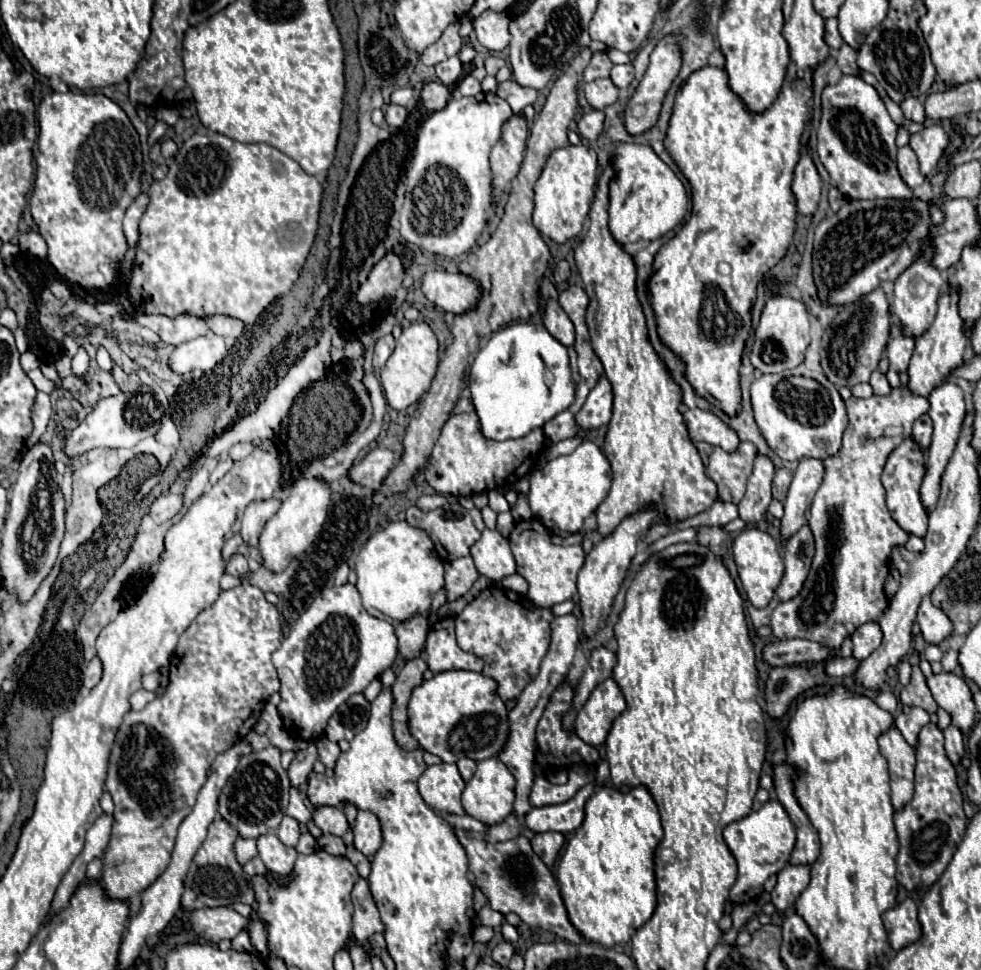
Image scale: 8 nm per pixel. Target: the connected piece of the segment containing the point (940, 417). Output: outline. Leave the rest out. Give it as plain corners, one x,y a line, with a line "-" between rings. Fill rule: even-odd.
945,382
941,386
937,386
931,394
929,394
929,416
933,420
933,438
931,438
931,446
927,448
927,460
925,460
925,476
923,476
923,482
921,482
921,488
919,488
919,496
921,496
921,504
925,508
925,512
929,514
935,504
937,504
937,498
939,498
939,484
941,484
941,476
945,472
945,466
947,462
951,460
953,456
953,450
955,450
955,444
957,444
957,438
959,438
959,432
961,432
961,424
963,424
963,418
965,418
965,400
963,400
963,390
953,384
953,382

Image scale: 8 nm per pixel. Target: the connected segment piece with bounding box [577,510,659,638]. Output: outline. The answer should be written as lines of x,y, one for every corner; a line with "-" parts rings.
645,510
639,514
633,514
629,518
625,518
611,536
603,538
585,558
583,568
579,570
579,578
577,578
577,594
579,594
579,608
581,608
581,620
583,620
583,636
591,638
595,636
603,626
605,620
611,612
613,600
621,588
621,582
625,578
625,572
631,564
631,558
635,556
635,548
637,542
641,538
641,534
645,534
649,530
649,526
653,522
659,520
659,514
655,510

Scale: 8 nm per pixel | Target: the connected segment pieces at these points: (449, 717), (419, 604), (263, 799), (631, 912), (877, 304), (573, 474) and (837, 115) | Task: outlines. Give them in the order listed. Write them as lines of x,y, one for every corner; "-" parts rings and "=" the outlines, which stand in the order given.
449,670
435,674
431,680
423,680
419,686
413,688
407,704
407,726
411,736
419,742
425,752
439,756
443,762
457,762
465,756
471,760
485,760
497,756
497,752
501,752
501,748
505,746
509,722
505,702
497,696
495,688
497,684
491,678
469,670
=
405,520
401,522
389,522
383,530
375,532
365,546
361,548
359,556
357,556
357,590
363,598
363,604
369,602
373,608
377,608
381,614
389,616
391,620
403,622
415,614
427,614
431,608
431,600
433,594
443,588
445,580
443,580
443,562
439,560
431,538
427,536
427,532
409,526
=
275,746
243,756
233,772
233,778
229,778
221,790
219,814
237,830
239,838
259,838
261,834
267,834
281,824
285,804
289,802
291,782
287,772
281,768
279,758
281,752
=
637,786
629,794
601,788
585,804
585,820
567,842
557,866
561,896
575,930
601,946
625,946
631,934
645,924
655,910
653,848
663,838
657,806
647,788
=
881,288
847,304
839,310
835,320
823,332
821,340
821,368
835,386
853,388
859,382
869,382
871,372
877,370
879,358
885,350
891,332
891,312
887,296
=
589,440
581,442
573,454
557,456
545,466
537,466
529,476
529,506
533,514
547,526
563,532
577,532
583,520
591,516
611,488
611,466
603,452
=
843,74
833,86
825,86
817,152
831,176
831,184
845,196
859,198
913,198
913,192
897,172
897,124
891,120
879,92
859,76

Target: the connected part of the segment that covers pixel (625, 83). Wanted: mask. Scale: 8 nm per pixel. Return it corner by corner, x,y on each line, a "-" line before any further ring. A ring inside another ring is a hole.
617,64
611,70
611,80
621,90
629,88
629,84
633,82
633,78
635,78
635,74
633,74
633,66
631,64

